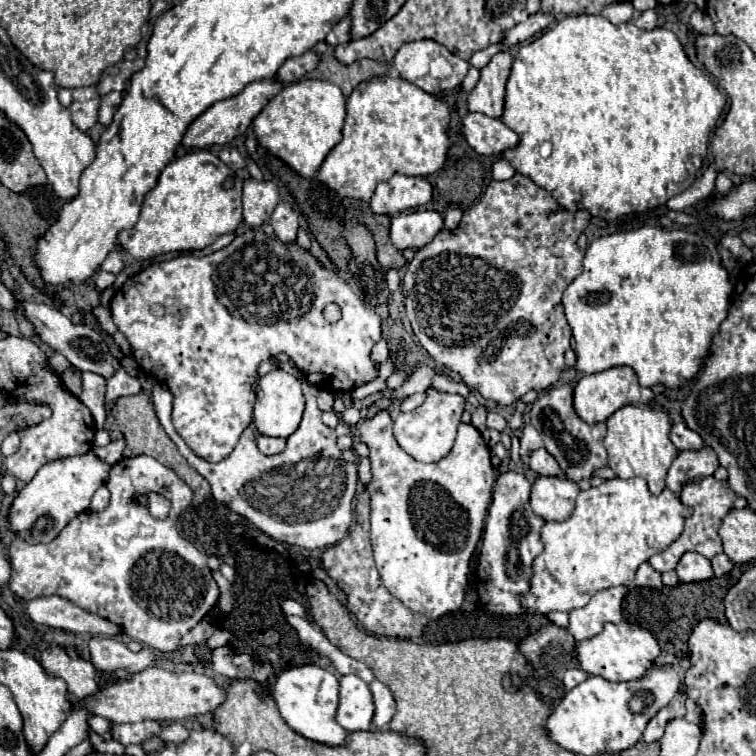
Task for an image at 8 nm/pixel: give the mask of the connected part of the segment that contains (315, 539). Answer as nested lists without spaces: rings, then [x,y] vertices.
[[[305,378],[301,380],[301,384],[303,384],[303,396],[307,400],[303,420],[301,420],[299,428],[287,438],[287,448],[277,456],[261,454],[257,448],[257,442],[255,442],[253,428],[247,428],[227,458],[223,458],[217,464],[203,460],[203,458],[195,456],[195,452],[191,452],[191,448],[187,448],[187,444],[179,436],[179,432],[175,432],[175,426],[171,420],[173,400],[171,400],[171,392],[167,392],[167,388],[163,388],[163,384],[157,384],[153,388],[153,404],[155,404],[155,412],[157,412],[161,426],[165,428],[167,436],[177,444],[181,456],[211,484],[211,492],[213,492],[213,498],[217,504],[247,518],[253,526],[257,526],[261,532],[265,532],[267,536],[271,536],[277,542],[285,542],[289,546],[301,546],[301,548],[311,550],[311,548],[333,546],[339,540],[343,540],[343,536],[347,536],[349,524],[353,518],[351,504],[353,504],[355,486],[357,486],[357,464],[349,464],[343,460],[341,450],[337,448],[335,430],[331,430],[329,426],[323,424],[321,410],[317,408],[317,402],[315,402],[315,394],[319,392],[319,388],[309,384]]]

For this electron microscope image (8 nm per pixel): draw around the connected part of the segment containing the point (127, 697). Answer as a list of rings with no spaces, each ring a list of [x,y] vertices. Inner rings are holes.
[[[145,668],[137,672],[131,680],[123,680],[119,684],[109,684],[89,698],[83,698],[79,702],[77,696],[67,694],[67,702],[71,708],[77,708],[83,704],[91,714],[101,716],[113,724],[119,722],[143,722],[143,720],[163,720],[163,722],[175,722],[185,718],[195,718],[199,714],[213,714],[223,700],[227,698],[225,688],[221,688],[213,678],[197,672],[171,672],[165,668]]]

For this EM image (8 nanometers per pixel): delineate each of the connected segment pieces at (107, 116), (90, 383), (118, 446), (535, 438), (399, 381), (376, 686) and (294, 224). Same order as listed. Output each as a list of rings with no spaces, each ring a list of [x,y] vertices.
[[[109,92],[109,94],[101,96],[101,104],[99,104],[99,124],[101,126],[109,126],[111,124],[113,114],[117,112],[121,100],[123,100],[121,92]]]
[[[81,372],[83,376],[83,392],[81,392],[81,402],[91,410],[97,428],[101,430],[105,424],[107,410],[103,406],[103,396],[105,396],[105,378],[93,372]]]
[[[121,438],[121,440],[113,440],[113,442],[109,442],[107,446],[103,446],[103,448],[97,448],[97,446],[93,446],[93,452],[101,458],[101,460],[105,460],[107,464],[117,464],[119,460],[121,460],[121,456],[123,456],[123,448],[125,448],[125,440]]]
[[[525,424],[523,430],[521,430],[521,460],[527,462],[529,454],[537,448],[543,448],[543,440],[539,436],[539,432],[531,426],[531,424]]]
[[[403,366],[403,368],[397,368],[397,370],[387,378],[387,388],[399,388],[399,386],[405,384],[405,380],[407,380],[407,370],[405,370],[405,366]]]
[[[373,680],[369,684],[371,692],[373,692],[373,700],[375,700],[375,716],[373,716],[373,726],[381,728],[381,726],[387,726],[389,720],[393,718],[395,714],[395,698],[391,694],[391,690],[379,682],[379,680]]]
[[[279,202],[271,216],[271,224],[275,228],[275,236],[281,242],[295,242],[295,234],[299,228],[299,216],[291,204]]]

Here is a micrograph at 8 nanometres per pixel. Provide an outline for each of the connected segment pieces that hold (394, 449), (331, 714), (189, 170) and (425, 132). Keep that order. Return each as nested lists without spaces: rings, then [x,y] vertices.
[[[379,412],[377,416],[363,420],[359,434],[361,442],[365,442],[371,452],[369,460],[373,480],[367,486],[371,494],[371,544],[383,584],[405,606],[429,620],[457,612],[463,604],[469,562],[475,554],[477,542],[481,540],[495,484],[495,472],[489,460],[487,444],[471,424],[461,424],[451,452],[439,462],[423,464],[401,450],[393,436],[391,418],[387,412]]]
[[[305,664],[299,668],[291,668],[283,672],[273,688],[273,698],[283,720],[303,738],[313,740],[317,744],[325,744],[331,748],[339,748],[347,744],[347,730],[341,728],[335,720],[337,706],[339,706],[339,680],[325,668],[315,664]]]
[[[207,150],[187,152],[165,166],[157,186],[145,194],[137,224],[119,234],[119,244],[137,260],[155,258],[173,250],[203,250],[221,234],[235,232],[243,222],[241,186],[243,182],[235,172],[215,154]]]
[[[371,78],[351,92],[343,140],[325,158],[317,180],[347,198],[369,200],[377,184],[389,180],[395,172],[407,176],[435,174],[443,168],[451,148],[449,124],[453,112],[451,104],[403,78]]]

